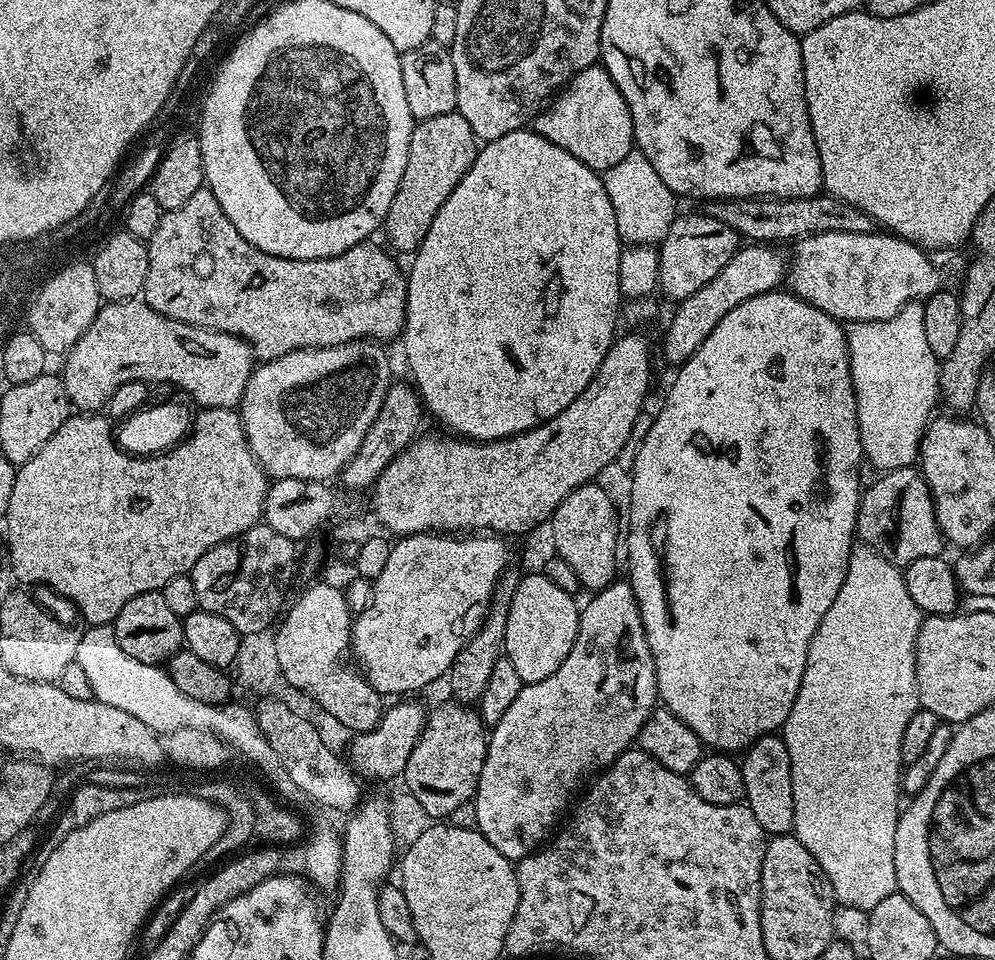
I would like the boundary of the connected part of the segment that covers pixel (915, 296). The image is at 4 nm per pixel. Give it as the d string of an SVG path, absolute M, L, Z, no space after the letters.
M875 230L868 233L814 233L795 241L792 256L790 252L790 263L788 265L788 275L786 277L787 287L792 295L802 298L806 302L810 302L810 306L814 306L818 310L822 310L826 314L830 314L835 320L847 322L848 324L857 324L858 322L878 322L879 320L889 320L894 318L894 314L898 314L898 310L902 310L902 306L913 302L923 301L925 298L932 296L938 291L941 291L940 272L934 265L928 261L929 253L925 249L919 248L916 244L911 244L909 240L904 240L902 237L895 234L889 234L884 230Z

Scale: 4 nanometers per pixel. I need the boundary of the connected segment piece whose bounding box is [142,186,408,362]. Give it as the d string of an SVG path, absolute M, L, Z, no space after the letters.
M205 186L194 190L194 194L186 201L186 206L176 208L173 212L165 212L162 222L158 224L158 230L154 230L154 234L146 243L148 245L148 269L142 293L144 303L154 310L158 310L158 314L162 314L166 318L174 318L178 322L186 322L190 326L209 328L215 332L225 332L231 336L242 338L246 343L252 345L252 351L257 361L282 358L282 354L290 354L299 348L329 348L351 340L389 342L388 340L394 339L395 336L397 339L404 331L408 277L405 269L403 267L400 269L396 265L395 258L397 259L397 257L391 251L383 252L378 245L372 244L373 242L355 244L342 254L317 260L291 260L274 254L266 254L262 250L258 250L258 246L246 242L246 238L242 238L242 234L238 234L238 230L234 230L234 222L230 222L230 218L226 218L226 210L222 210L222 206L218 206L218 198L214 198L212 191Z

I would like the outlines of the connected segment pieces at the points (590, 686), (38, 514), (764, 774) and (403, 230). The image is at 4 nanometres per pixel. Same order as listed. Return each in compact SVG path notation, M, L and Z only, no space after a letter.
M617 578L593 596L596 597L588 605L585 603L581 607L578 638L570 654L566 654L566 662L562 662L550 678L525 684L488 737L488 753L478 789L478 830L498 854L513 862L537 851L542 844L540 835L547 828L557 827L560 811L573 803L586 781L610 767L626 749L633 747L642 726L658 704L656 667L632 585L627 579Z
M205 408L197 411L194 423L186 436L171 450L159 455L150 455L141 458L129 455L117 443L114 435L114 424L107 420L104 414L73 414L69 416L58 430L30 458L25 464L19 465L14 478L14 491L10 494L10 510L2 517L2 524L8 531L8 560L12 563L12 572L24 584L45 584L53 588L60 596L76 603L76 608L89 621L89 625L112 624L116 615L138 594L147 592L160 592L170 578L191 573L192 568L214 546L218 546L224 540L233 540L246 530L250 530L255 524L261 523L264 515L264 499L268 494L270 477L254 458L254 454L248 445L248 439L244 433L244 427L240 421L240 413L236 408Z
M769 734L759 736L754 743L743 753L744 760L740 764L742 778L746 782L744 799L754 818L758 818L758 826L769 837L782 836L793 831L794 822L794 786L792 785L792 767L790 766L790 750L786 750L783 735Z
M458 111L438 114L438 118L419 121L413 127L406 170L402 170L402 182L394 194L394 202L390 202L390 210L382 225L383 235L388 235L389 242L393 244L391 247L397 253L414 254L419 250L422 238L426 238L430 230L430 222L434 222L434 214L442 210L442 202L446 202L454 186L462 182L477 151L474 130L470 130L470 122L466 122Z

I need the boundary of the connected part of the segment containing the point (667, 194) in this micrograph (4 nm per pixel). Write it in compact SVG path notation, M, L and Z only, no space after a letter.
M634 148L618 164L603 173L607 197L614 208L615 221L621 241L628 246L634 244L657 245L669 233L676 220L678 198L659 177L650 160L639 149Z

